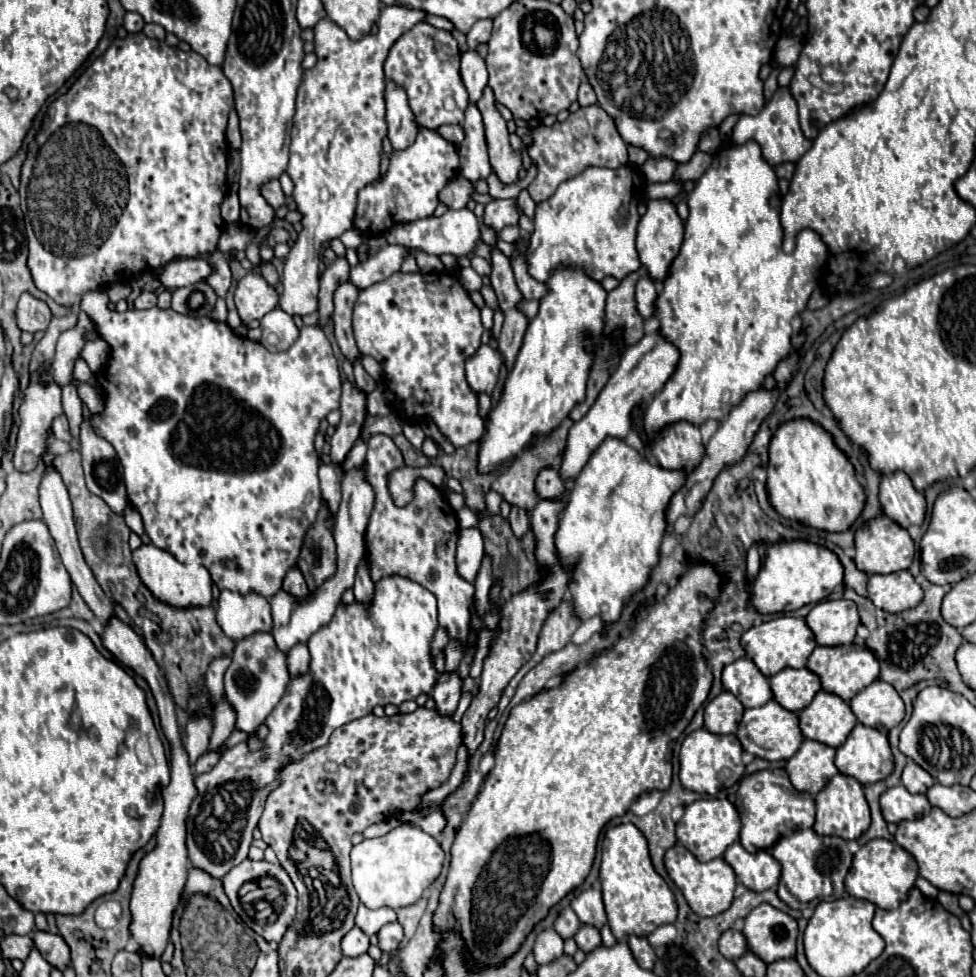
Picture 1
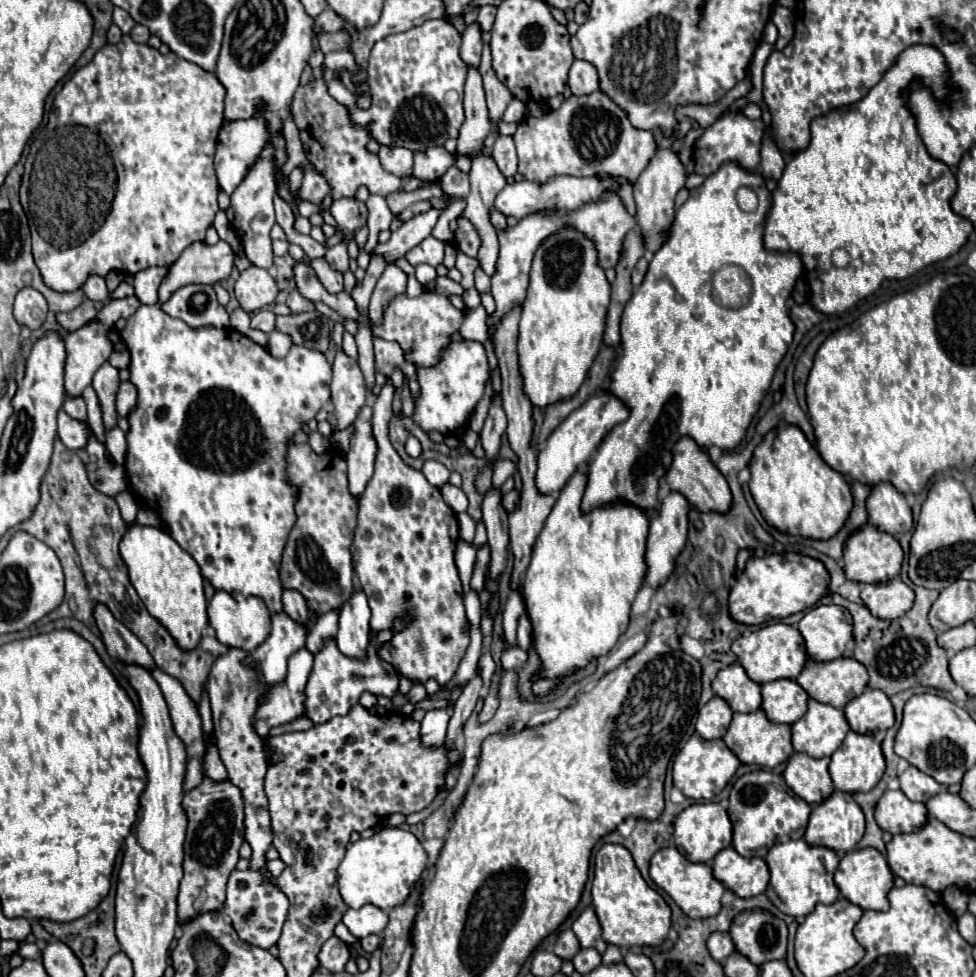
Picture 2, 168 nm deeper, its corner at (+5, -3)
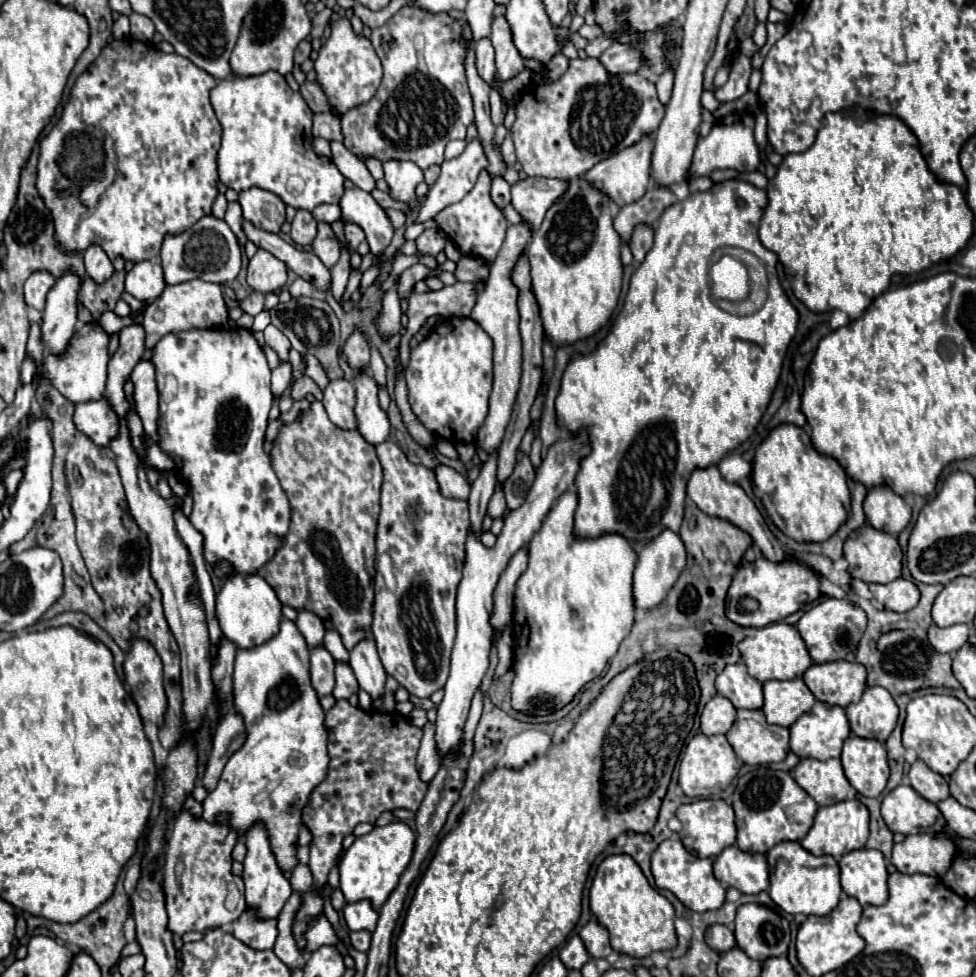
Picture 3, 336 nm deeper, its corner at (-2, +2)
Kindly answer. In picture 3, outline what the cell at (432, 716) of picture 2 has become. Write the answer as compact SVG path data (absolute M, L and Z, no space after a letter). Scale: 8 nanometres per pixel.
M427 722L423 726L423 740L421 740L421 748L417 754L417 770L419 770L419 778L429 784L437 770L439 770L439 754L435 750L435 724Z

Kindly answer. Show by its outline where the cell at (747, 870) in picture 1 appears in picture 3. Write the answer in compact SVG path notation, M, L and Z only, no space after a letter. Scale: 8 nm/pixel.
M739 846L725 848L713 862L715 878L743 894L759 894L767 890L769 868L763 854L747 854Z

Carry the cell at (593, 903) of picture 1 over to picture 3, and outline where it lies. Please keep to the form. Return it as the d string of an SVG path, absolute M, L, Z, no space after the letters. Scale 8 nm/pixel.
M591 920L587 926L581 928L579 938L583 940L591 958L607 958L613 952L607 930L603 926L599 926L595 920Z

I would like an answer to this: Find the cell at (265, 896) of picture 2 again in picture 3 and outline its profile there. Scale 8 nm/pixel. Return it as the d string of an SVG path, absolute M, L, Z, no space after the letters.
M247 908L243 916L233 922L233 936L255 950L269 950L277 938L277 920L259 920L255 910Z

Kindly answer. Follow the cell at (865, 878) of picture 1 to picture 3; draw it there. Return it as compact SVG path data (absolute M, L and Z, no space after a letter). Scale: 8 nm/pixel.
M853 850L839 860L841 886L847 896L859 900L861 906L881 906L887 902L887 866L879 850Z

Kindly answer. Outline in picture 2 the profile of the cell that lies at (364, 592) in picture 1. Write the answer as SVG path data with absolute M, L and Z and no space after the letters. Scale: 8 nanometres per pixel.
M356 589L352 597L342 605L340 629L336 635L338 649L348 657L364 657L370 641L370 605L362 589Z

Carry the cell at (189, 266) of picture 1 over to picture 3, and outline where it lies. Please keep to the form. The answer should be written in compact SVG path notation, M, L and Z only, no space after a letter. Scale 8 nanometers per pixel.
M151 260L137 262L125 276L125 290L133 294L137 300L147 304L157 300L163 288L165 288L165 280L159 262L151 262Z

